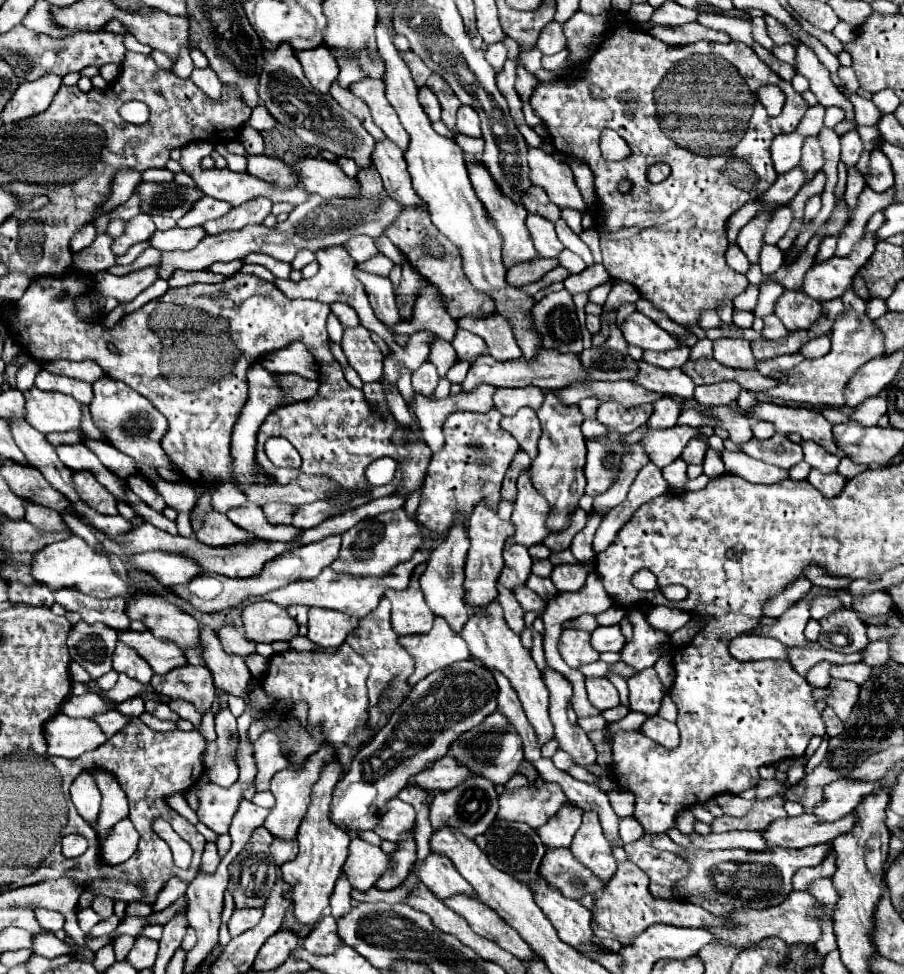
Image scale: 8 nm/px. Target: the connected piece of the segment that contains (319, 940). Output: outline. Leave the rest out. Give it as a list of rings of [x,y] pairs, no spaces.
[[[325,915],[315,925],[315,929],[307,935],[307,939],[303,941],[303,947],[315,955],[331,955],[331,953],[335,953],[339,943],[341,943],[341,939],[337,935],[337,923],[331,915]]]

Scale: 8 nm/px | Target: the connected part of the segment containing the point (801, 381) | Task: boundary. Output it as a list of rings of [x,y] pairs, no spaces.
[[[847,289],[841,297],[843,301],[843,313],[835,319],[835,337],[831,331],[831,351],[821,359],[805,359],[801,365],[787,369],[787,371],[775,371],[769,375],[771,379],[779,381],[777,387],[763,391],[767,397],[783,399],[791,404],[808,404],[814,407],[843,407],[843,391],[851,375],[867,361],[883,355],[883,337],[875,323],[867,319],[865,315],[865,299],[861,299],[853,289]]]

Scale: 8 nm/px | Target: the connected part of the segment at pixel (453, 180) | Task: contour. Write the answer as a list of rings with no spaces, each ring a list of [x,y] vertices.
[[[377,25],[377,51],[383,55],[387,73],[385,73],[385,87],[387,87],[387,101],[393,105],[393,109],[399,115],[401,125],[409,133],[409,147],[405,151],[405,161],[413,179],[413,189],[423,197],[427,203],[429,215],[433,225],[459,249],[463,257],[463,271],[473,283],[475,289],[485,293],[495,303],[495,313],[505,317],[513,329],[513,335],[517,339],[517,345],[523,351],[523,359],[533,359],[535,353],[539,353],[541,347],[541,335],[535,331],[531,307],[535,305],[535,299],[521,291],[519,287],[511,287],[505,281],[507,267],[503,265],[503,239],[499,231],[495,229],[495,223],[491,217],[487,217],[487,209],[475,195],[467,167],[463,161],[461,147],[447,137],[441,137],[433,131],[431,121],[423,107],[417,101],[417,85],[413,83],[413,77],[405,65],[405,61],[399,57],[399,51],[393,47],[393,33],[385,25]]]

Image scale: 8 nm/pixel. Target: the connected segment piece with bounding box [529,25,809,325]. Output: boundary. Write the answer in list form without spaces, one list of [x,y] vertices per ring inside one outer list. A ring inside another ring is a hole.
[[[619,25],[619,27],[615,27],[613,31],[611,31],[611,35],[603,41],[603,49],[599,47],[597,51],[595,51],[595,55],[589,59],[589,61],[585,61],[587,65],[585,65],[585,71],[583,71],[583,77],[581,79],[577,79],[573,85],[561,85],[561,81],[555,81],[555,83],[541,83],[541,85],[537,85],[537,89],[533,91],[533,95],[531,95],[531,99],[529,99],[529,103],[531,103],[531,107],[533,107],[533,111],[535,111],[535,115],[545,123],[545,127],[547,127],[547,131],[549,131],[549,137],[551,137],[551,143],[553,143],[553,147],[557,149],[557,151],[561,151],[561,153],[565,153],[565,155],[569,155],[569,157],[573,157],[573,159],[581,159],[581,161],[585,161],[589,167],[591,167],[591,171],[595,173],[595,195],[597,195],[597,227],[599,227],[599,231],[601,231],[601,253],[603,253],[603,267],[609,271],[609,275],[613,277],[613,279],[619,279],[619,281],[627,281],[627,283],[631,283],[631,285],[635,285],[637,289],[639,289],[639,293],[641,293],[641,297],[645,297],[645,299],[649,299],[657,309],[661,309],[661,311],[665,311],[675,323],[679,323],[679,325],[689,325],[689,323],[697,323],[697,319],[699,319],[699,315],[705,311],[705,309],[717,309],[717,303],[721,301],[721,299],[725,299],[725,297],[729,297],[729,299],[733,299],[735,295],[739,295],[739,293],[743,293],[745,289],[747,289],[747,279],[743,277],[743,275],[737,275],[735,271],[731,271],[731,267],[725,263],[725,251],[729,246],[729,241],[726,235],[726,223],[727,219],[739,209],[739,207],[743,207],[747,201],[751,201],[751,199],[757,199],[757,197],[761,197],[773,183],[775,183],[775,179],[777,179],[777,173],[775,173],[775,169],[773,169],[773,161],[771,161],[771,155],[769,155],[769,147],[771,147],[771,141],[773,141],[773,137],[777,135],[777,133],[789,133],[789,131],[795,131],[797,129],[797,123],[799,123],[799,111],[807,111],[809,109],[809,105],[805,103],[805,99],[791,87],[791,83],[787,81],[787,85],[785,85],[785,81],[781,79],[781,77],[777,77],[775,75],[775,71],[769,67],[769,65],[765,65],[757,55],[755,55],[755,51],[751,49],[751,47],[747,47],[747,45],[741,45],[741,43],[737,43],[737,41],[731,41],[731,43],[707,43],[707,41],[699,41],[699,43],[691,43],[691,45],[681,45],[681,47],[671,47],[671,45],[667,45],[667,43],[663,43],[663,41],[659,41],[659,39],[655,39],[653,35],[649,35],[649,33],[643,33],[643,31],[633,31],[633,29],[629,29],[629,27],[623,27],[623,25]],[[687,57],[719,57],[719,61],[721,61],[721,57],[723,57],[723,61],[727,61],[727,65],[731,65],[731,69],[735,69],[735,73],[739,73],[739,81],[743,81],[743,83],[747,83],[747,87],[751,93],[756,94],[757,90],[764,86],[769,85],[769,83],[775,83],[775,85],[779,85],[782,91],[785,91],[785,95],[787,95],[787,101],[785,101],[785,105],[783,105],[783,111],[785,113],[781,113],[779,117],[769,117],[767,115],[767,111],[765,111],[765,107],[761,105],[761,103],[757,103],[757,105],[751,105],[751,117],[747,117],[747,125],[743,125],[743,137],[739,137],[739,149],[729,157],[729,159],[733,159],[733,161],[739,161],[739,159],[745,159],[743,161],[743,167],[749,167],[749,171],[753,173],[753,181],[745,187],[745,185],[737,185],[737,181],[735,181],[735,171],[733,171],[733,161],[717,161],[717,159],[711,159],[711,157],[715,157],[715,155],[725,155],[727,157],[727,153],[695,153],[695,149],[683,149],[683,145],[675,145],[675,141],[671,141],[671,137],[667,137],[667,133],[663,133],[663,129],[659,129],[659,105],[655,105],[655,89],[659,89],[659,81],[663,81],[663,77],[667,77],[667,73],[671,73],[671,69],[675,69],[675,65],[683,65],[683,61],[687,61]],[[589,85],[597,85],[599,89],[601,89],[601,95],[599,97],[595,97],[595,95],[591,95],[591,91],[589,91]],[[603,129],[613,129],[613,131],[617,131],[627,143],[629,143],[629,147],[631,147],[631,157],[627,157],[627,159],[623,159],[623,161],[613,161],[613,163],[609,163],[609,161],[605,161],[605,159],[601,159],[601,153],[599,153],[599,135],[601,135],[601,131]],[[655,163],[667,163],[667,165],[671,165],[671,175],[663,181],[663,183],[659,183],[659,185],[653,185],[653,183],[645,183],[645,173],[647,173],[647,169],[651,167],[651,165],[655,165]],[[621,179],[629,179],[629,181],[633,181],[633,189],[631,189],[631,193],[627,193],[627,195],[621,195],[619,191],[617,191],[617,183],[621,181]]]

